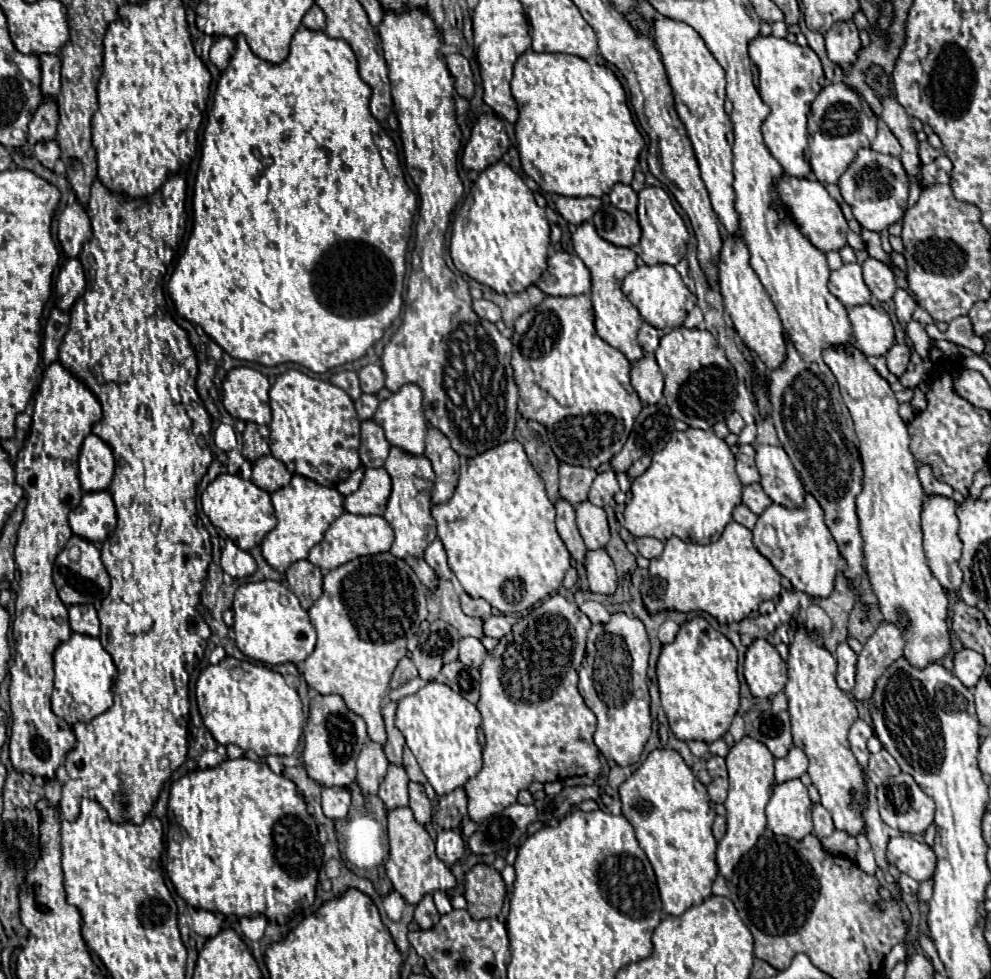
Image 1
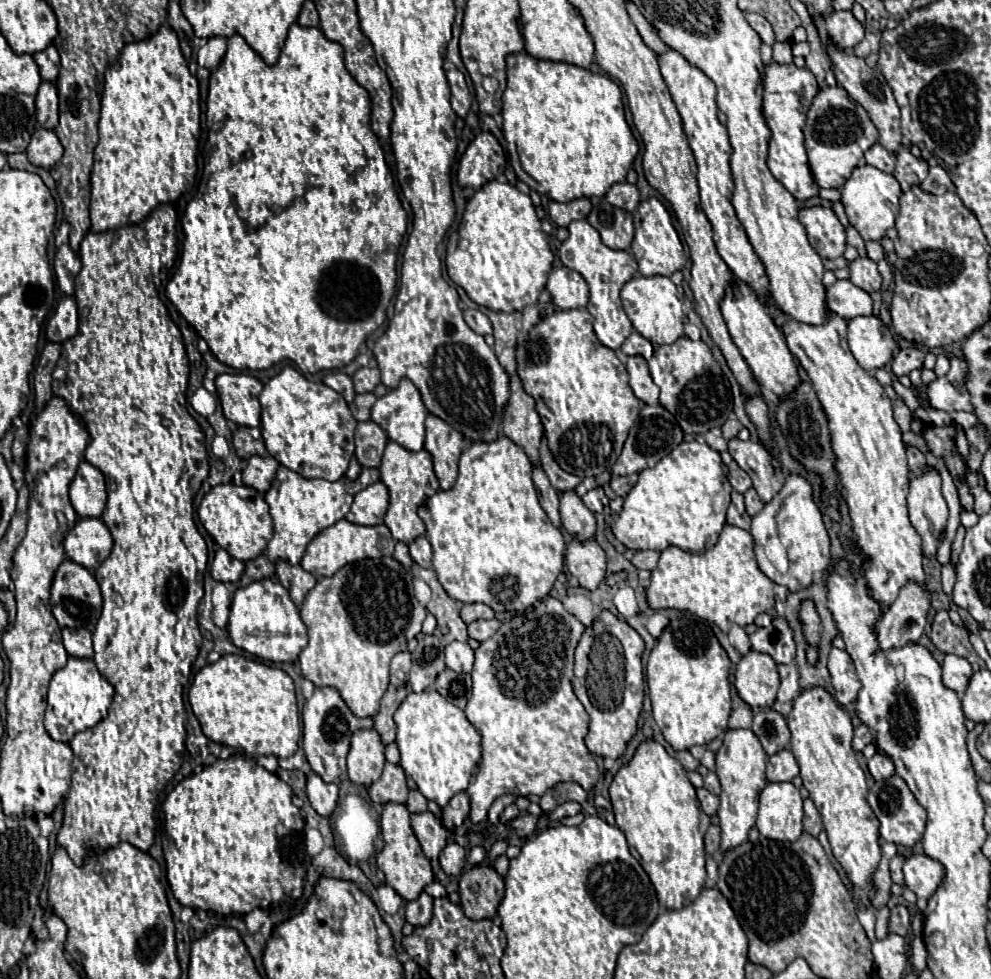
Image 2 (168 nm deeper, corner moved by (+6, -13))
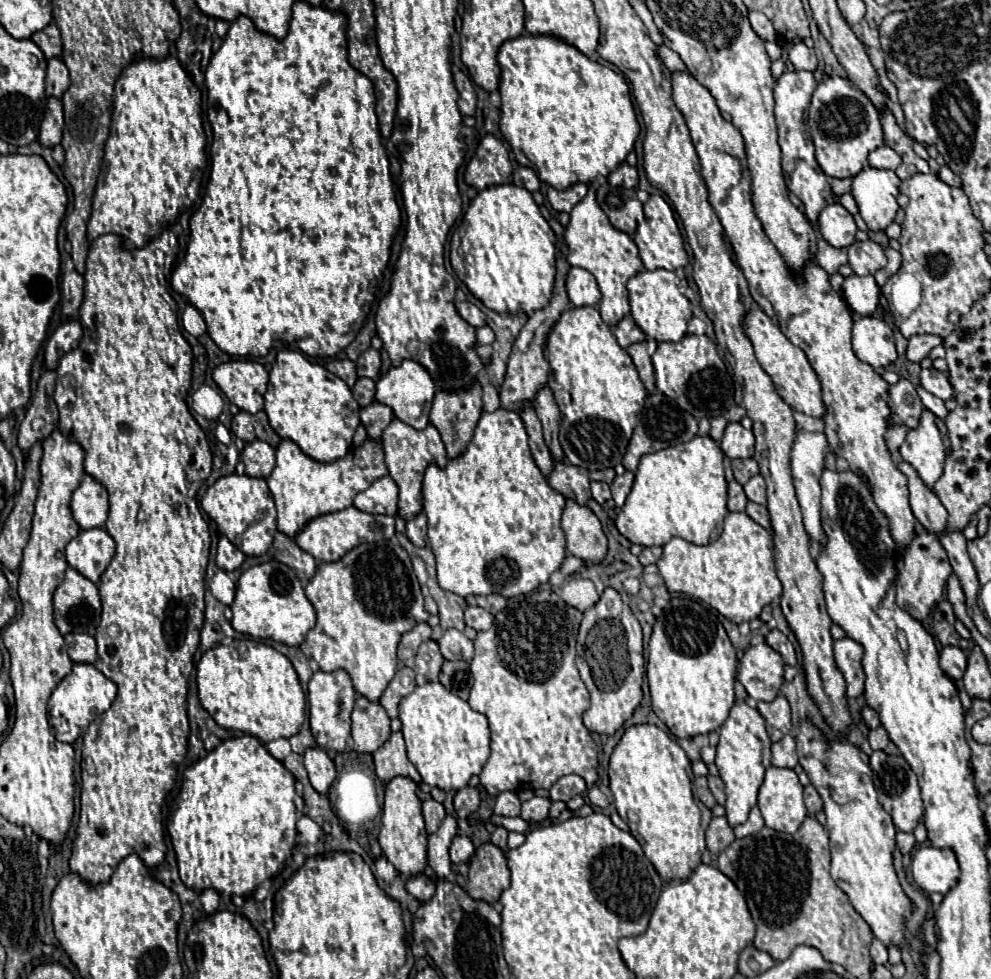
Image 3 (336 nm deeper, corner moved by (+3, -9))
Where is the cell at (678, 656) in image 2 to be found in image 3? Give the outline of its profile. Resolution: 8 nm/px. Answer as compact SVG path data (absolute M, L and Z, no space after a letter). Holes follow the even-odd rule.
M687 595L671 597L663 615L657 617L649 641L647 681L655 715L679 739L685 739L685 735L695 737L697 733L707 735L717 731L735 703L735 675L735 647L731 645L717 611Z

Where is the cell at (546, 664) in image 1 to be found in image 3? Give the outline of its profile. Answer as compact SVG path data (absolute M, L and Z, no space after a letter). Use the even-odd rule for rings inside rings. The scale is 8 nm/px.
M543 587L525 597L509 599L507 607L495 615L493 627L477 633L469 705L483 713L491 727L491 755L479 775L489 795L519 791L519 787L549 789L559 777L571 773L583 777L589 789L597 781L597 745L581 719L589 707L589 691L575 667L575 637L581 617L579 609L567 605L549 587Z

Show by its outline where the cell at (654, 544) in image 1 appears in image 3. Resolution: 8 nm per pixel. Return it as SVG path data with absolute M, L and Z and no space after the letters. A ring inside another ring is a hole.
M645 547L643 551L641 551L641 555L639 555L639 561L641 561L641 565L651 565L651 563L657 563L659 561L659 557L661 557L661 547Z

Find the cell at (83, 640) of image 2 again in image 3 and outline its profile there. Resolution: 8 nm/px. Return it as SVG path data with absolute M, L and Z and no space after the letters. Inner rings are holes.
M69 633L65 635L65 643L67 643L69 657L73 663L95 663L97 645L93 637L85 633Z

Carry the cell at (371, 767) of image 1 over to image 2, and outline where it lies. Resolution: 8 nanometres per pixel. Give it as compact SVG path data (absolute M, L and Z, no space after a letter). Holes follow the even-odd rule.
M374 729L354 733L348 753L348 779L356 785L370 787L382 775L384 763L384 745L378 733L374 733Z

